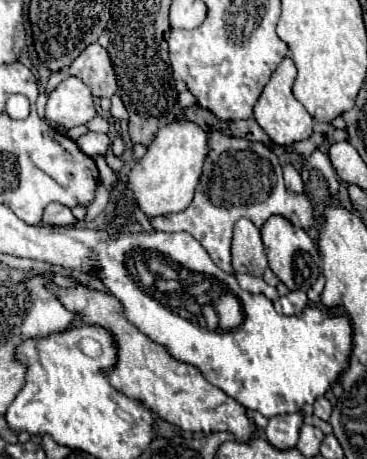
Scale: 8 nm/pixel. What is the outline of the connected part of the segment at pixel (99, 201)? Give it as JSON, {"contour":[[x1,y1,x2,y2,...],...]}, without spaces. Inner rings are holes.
{"contour":[[99,184,95,192,95,198,93,202,87,207,87,212,84,220,92,221,95,219,105,209,108,202,109,193,102,184]]}

